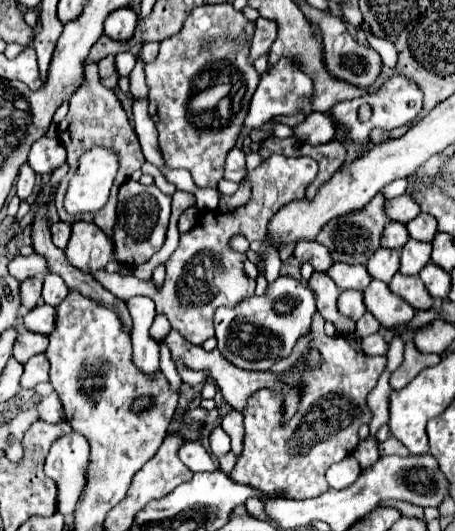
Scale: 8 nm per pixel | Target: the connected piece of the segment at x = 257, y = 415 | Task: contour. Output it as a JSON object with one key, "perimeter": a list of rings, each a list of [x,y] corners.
{"perimeter":[[[320,314],[314,316],[310,334],[314,340],[308,348],[316,348],[322,354],[324,364],[302,376],[306,386],[298,412],[286,426],[280,426],[282,396],[272,390],[258,390],[244,410],[244,452],[230,474],[234,482],[266,490],[266,494],[286,490],[286,498],[294,500],[314,498],[330,488],[324,474],[358,446],[358,428],[370,422],[366,396],[386,368],[386,356],[358,354],[342,336],[328,338]]]}

